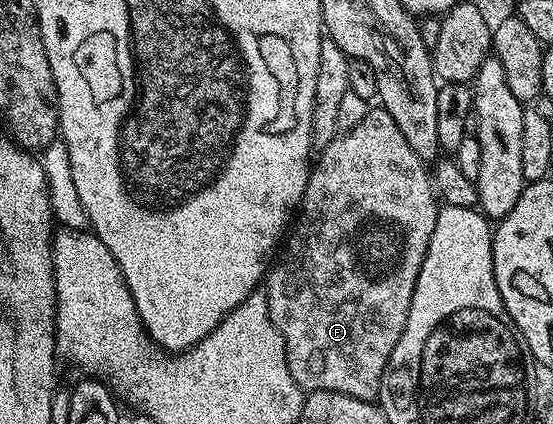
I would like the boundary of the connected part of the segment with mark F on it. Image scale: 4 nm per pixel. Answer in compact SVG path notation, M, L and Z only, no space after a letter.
M375 108L368 111L345 134L346 131L332 139L317 155L302 197L302 204L298 207L296 217L284 238L284 246L291 251L283 249L282 259L280 254L277 261L269 267L264 279L264 293L268 300L268 312L272 316L272 324L276 324L282 339L286 341L288 372L292 372L292 380L296 380L296 384L306 392L312 390L340 392L344 396L352 396L368 402L377 399L378 385L382 383L382 373L386 371L386 365L392 356L392 348L396 348L396 340L400 340L404 332L404 324L408 320L408 308L412 304L412 292L420 276L420 264L424 264L424 256L428 252L428 240L432 240L432 228L436 228L440 202L434 193L432 174L427 163L421 155L412 152L408 140L404 140L400 127L396 125L396 120L392 120L392 116L388 116L386 110Z

